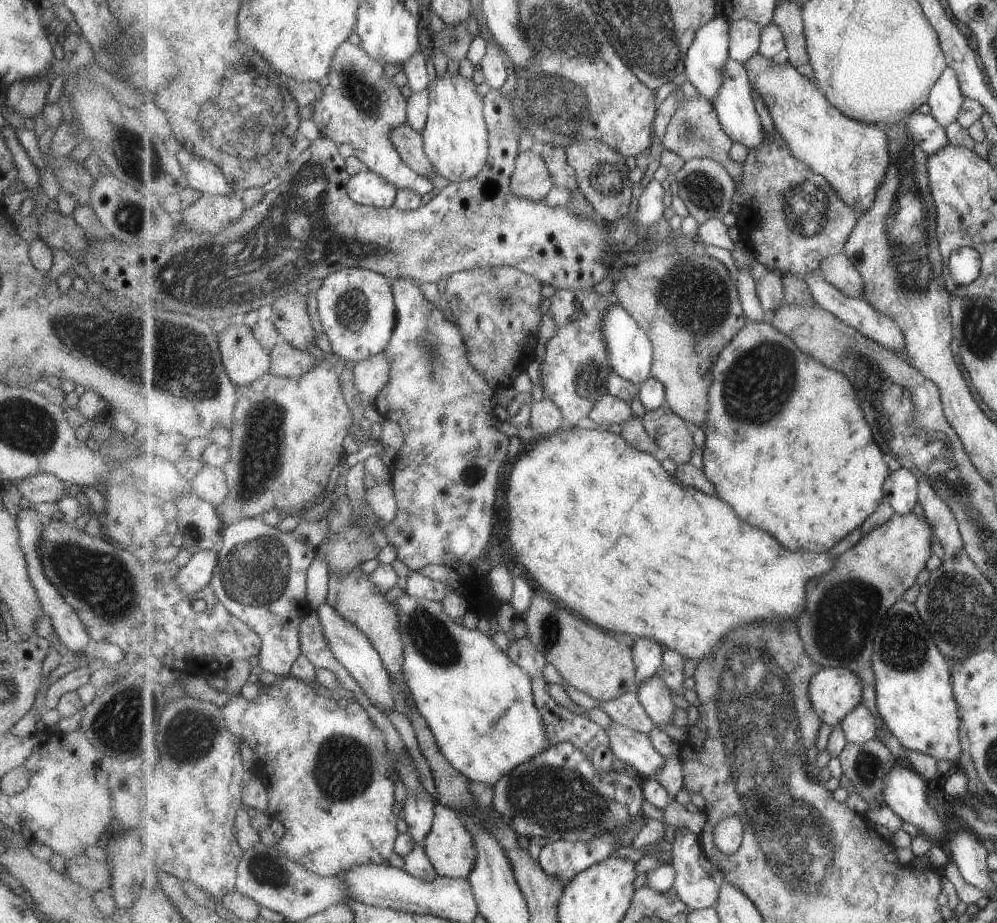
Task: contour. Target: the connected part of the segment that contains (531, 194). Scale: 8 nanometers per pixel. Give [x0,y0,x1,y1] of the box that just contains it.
[510,149,555,201]

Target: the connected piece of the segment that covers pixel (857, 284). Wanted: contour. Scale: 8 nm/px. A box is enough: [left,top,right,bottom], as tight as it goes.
[820,254,866,300]

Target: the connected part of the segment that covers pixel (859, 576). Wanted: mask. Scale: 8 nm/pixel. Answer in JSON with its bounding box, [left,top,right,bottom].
[799,512,936,727]

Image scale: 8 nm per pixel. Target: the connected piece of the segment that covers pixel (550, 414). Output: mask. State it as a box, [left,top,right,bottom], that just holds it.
[530,399,567,436]

